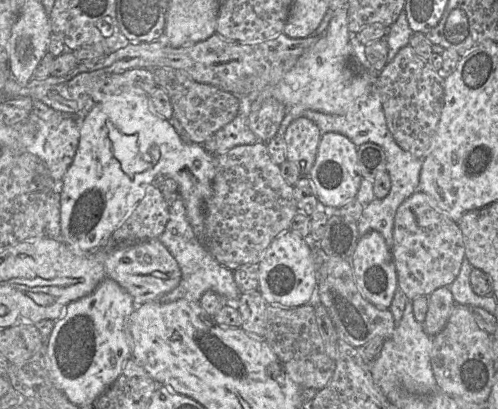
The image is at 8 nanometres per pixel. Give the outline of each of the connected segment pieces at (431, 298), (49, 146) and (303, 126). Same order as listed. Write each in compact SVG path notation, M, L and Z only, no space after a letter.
M439 287L428 296L428 311L422 325L430 337L434 337L445 327L454 305L449 287Z
M64 116L57 125L51 128L43 147L43 163L54 181L61 181L71 165L78 147L79 137L80 123L77 123L73 116Z
M307 117L294 119L284 133L286 158L294 163L301 177L307 177L316 158L322 132Z

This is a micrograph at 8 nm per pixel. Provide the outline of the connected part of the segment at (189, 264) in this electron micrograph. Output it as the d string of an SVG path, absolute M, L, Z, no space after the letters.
M181 197L169 206L169 218L163 233L158 240L171 253L179 265L181 280L178 286L170 292L161 294L156 300L159 303L170 303L179 299L199 302L206 291L213 291L227 302L237 302L241 292L233 278L233 271L218 263L208 252L205 245L197 237L187 218L186 207Z

